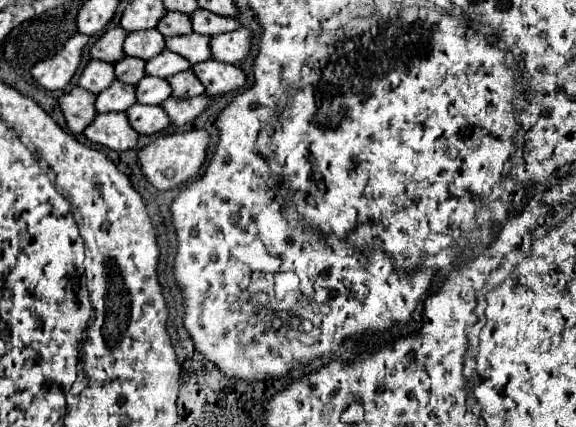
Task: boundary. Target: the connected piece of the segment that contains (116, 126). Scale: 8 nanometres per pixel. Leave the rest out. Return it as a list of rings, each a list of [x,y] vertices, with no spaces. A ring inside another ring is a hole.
[[[104,113],[96,115],[96,119],[86,127],[84,137],[92,143],[100,143],[110,149],[126,151],[136,147],[138,133],[128,125],[124,113]]]

